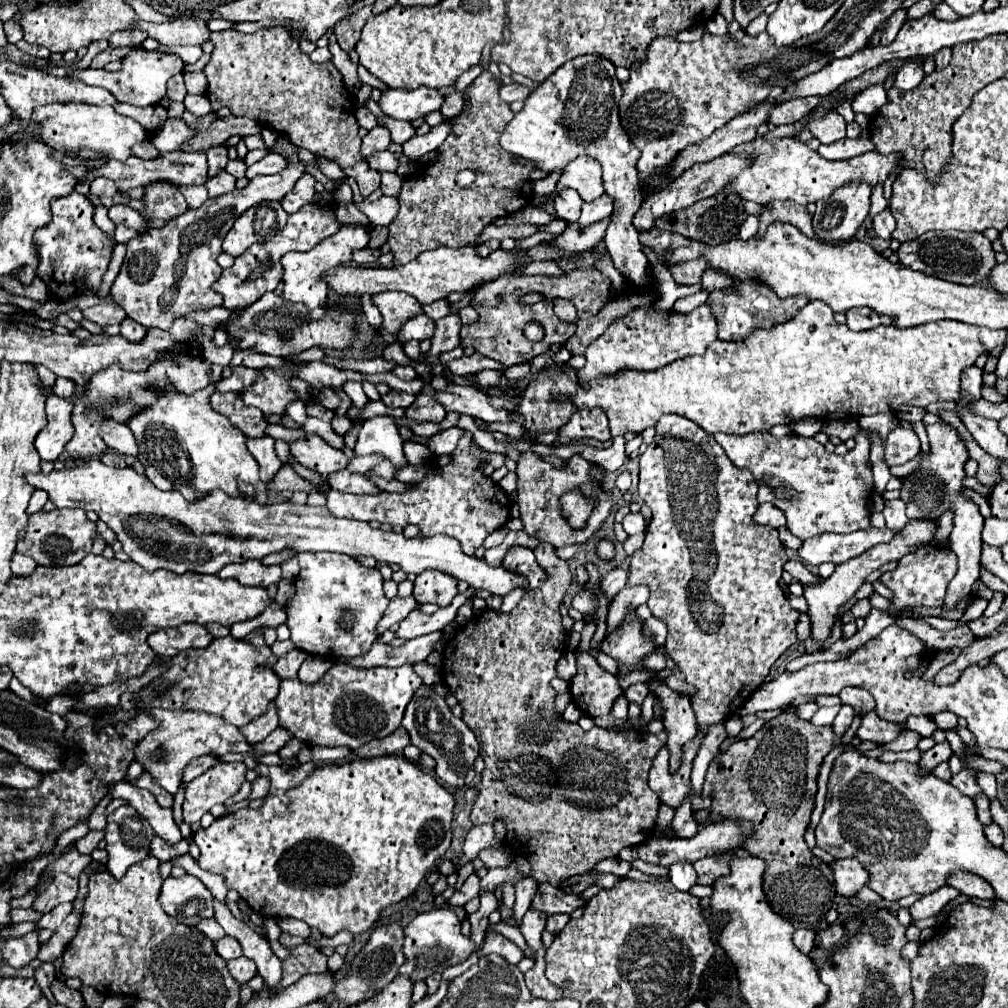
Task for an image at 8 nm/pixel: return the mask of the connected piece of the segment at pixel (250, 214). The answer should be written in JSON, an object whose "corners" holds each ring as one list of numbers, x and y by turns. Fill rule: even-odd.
{"corners":[[250,208,246,214,242,214,242,216,234,222,232,230,226,234,224,244,222,244,222,248,224,248,226,254,230,254,230,256,240,256,240,254,242,254,244,250,248,250,252,244,266,240,266,238,260,236,260,234,256,232,256,228,254,228,256,212,258,212,258,208]]}

